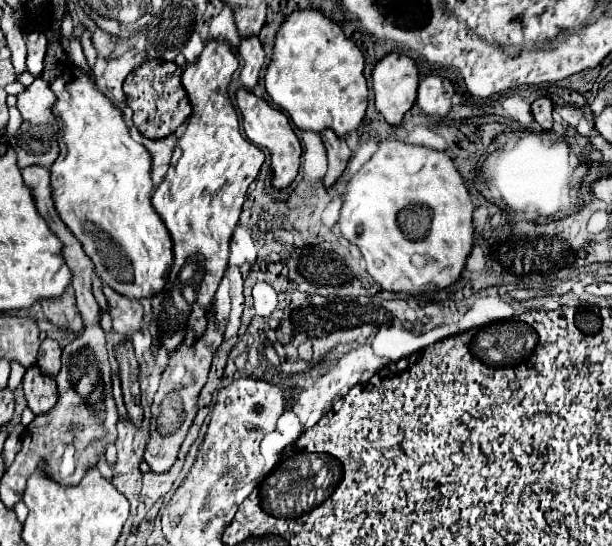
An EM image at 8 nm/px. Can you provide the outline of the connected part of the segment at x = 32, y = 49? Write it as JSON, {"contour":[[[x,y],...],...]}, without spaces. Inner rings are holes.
{"contour":[[[27,31],[27,69],[33,77],[39,77],[43,71],[43,57],[47,51],[47,39],[41,31]]]}

